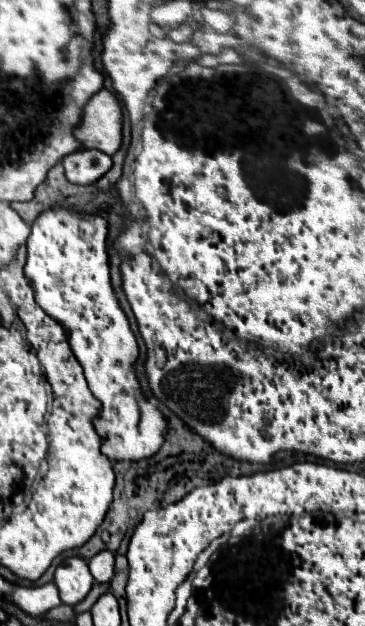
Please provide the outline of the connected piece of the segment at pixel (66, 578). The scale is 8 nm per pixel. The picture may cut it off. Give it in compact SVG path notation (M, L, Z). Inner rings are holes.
M74 556L66 564L60 564L54 572L54 584L64 604L74 606L82 602L94 586L88 562L84 562L84 558Z

